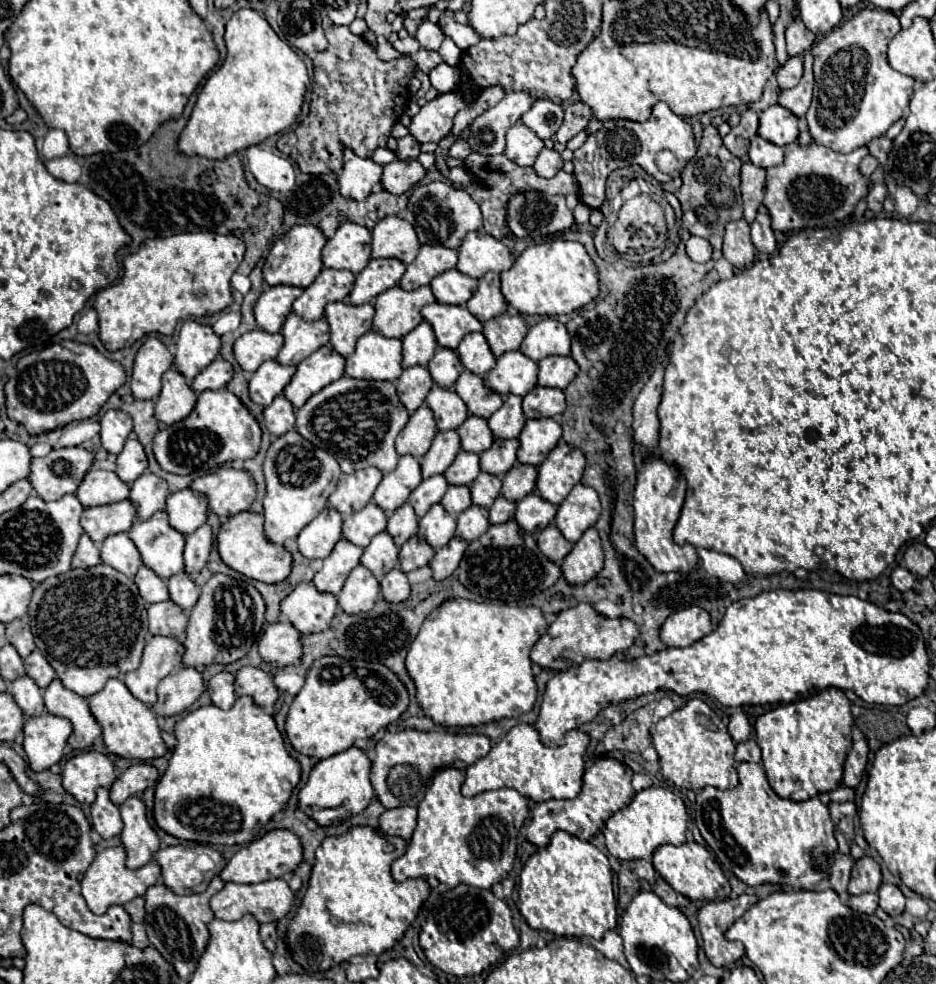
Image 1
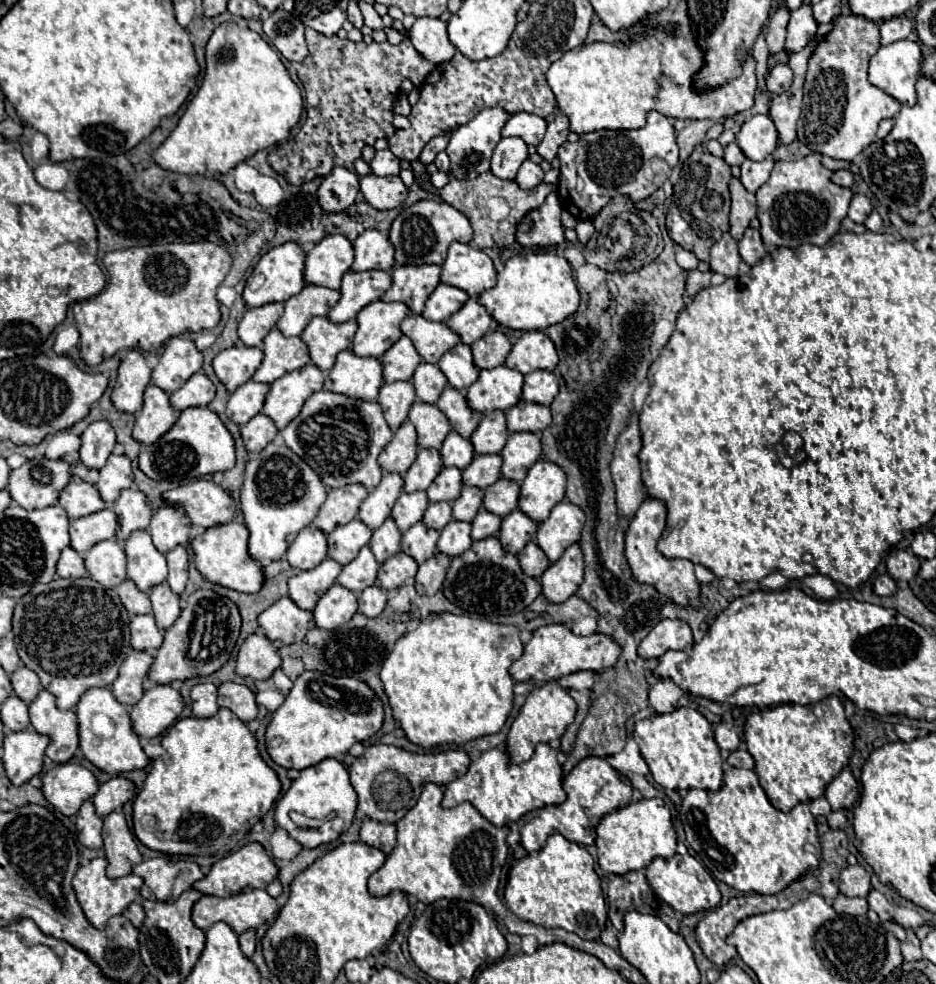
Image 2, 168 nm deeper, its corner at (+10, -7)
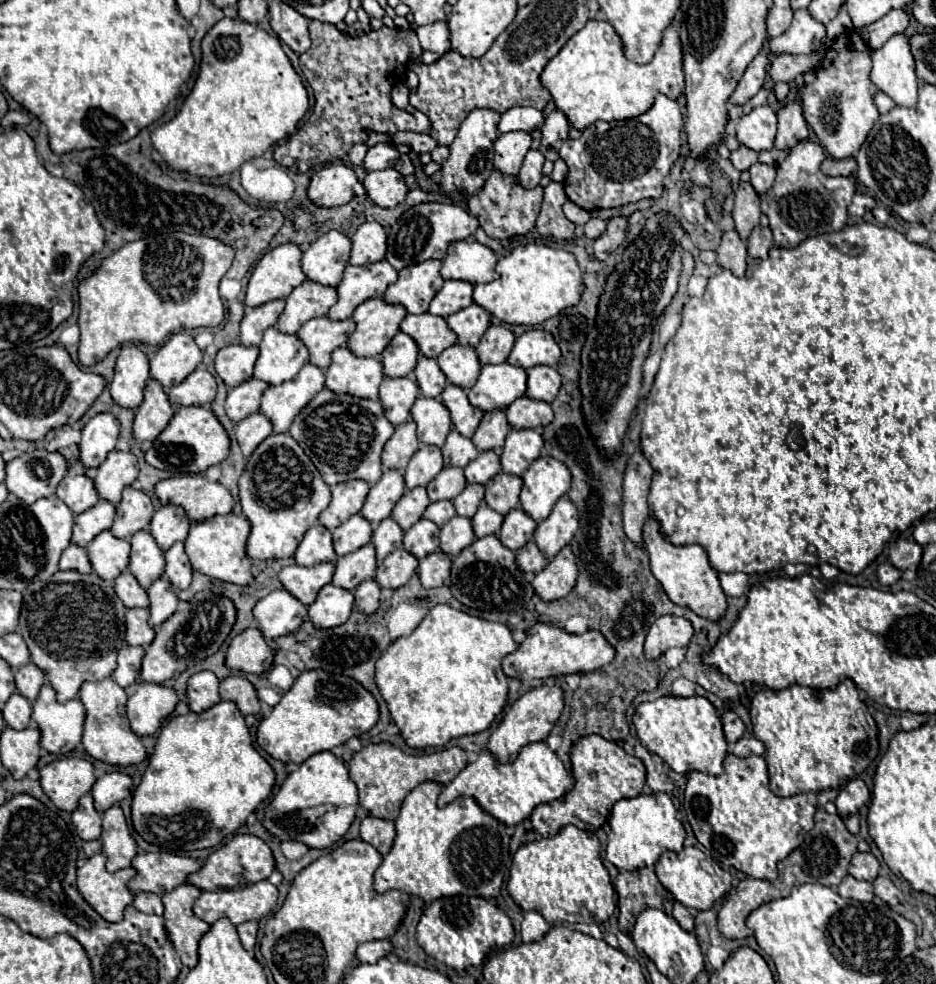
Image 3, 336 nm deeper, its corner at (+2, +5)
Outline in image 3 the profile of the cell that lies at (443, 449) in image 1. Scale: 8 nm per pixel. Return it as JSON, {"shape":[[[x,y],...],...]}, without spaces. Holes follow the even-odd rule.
{"shape":[[[421,445],[417,453],[411,457],[409,467],[405,471],[405,487],[413,489],[419,485],[427,485],[433,477],[443,469],[441,449],[435,445]]]}

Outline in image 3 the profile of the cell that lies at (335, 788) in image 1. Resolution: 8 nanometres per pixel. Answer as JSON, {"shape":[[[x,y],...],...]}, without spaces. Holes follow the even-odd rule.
{"shape":[[[321,751],[309,757],[305,763],[299,765],[297,771],[289,773],[289,777],[283,781],[277,795],[271,799],[271,803],[265,807],[265,819],[263,827],[277,839],[277,841],[299,841],[307,847],[325,849],[337,843],[349,829],[351,821],[355,819],[357,811],[357,787],[349,779],[347,767],[341,759],[337,759],[331,751]],[[317,805],[333,805],[331,811],[327,811],[327,817],[319,817],[315,821],[307,821],[303,817],[297,817],[307,807]]]}

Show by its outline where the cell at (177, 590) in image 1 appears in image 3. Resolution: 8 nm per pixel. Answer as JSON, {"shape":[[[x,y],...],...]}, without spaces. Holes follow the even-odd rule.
{"shape":[[[165,575],[159,577],[147,589],[147,595],[149,595],[149,625],[157,627],[175,613],[179,599],[175,595],[173,585],[169,583],[169,579]]]}

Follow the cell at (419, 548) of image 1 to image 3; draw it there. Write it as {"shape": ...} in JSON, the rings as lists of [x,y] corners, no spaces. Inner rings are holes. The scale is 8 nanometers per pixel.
{"shape":[[[397,549],[389,557],[385,557],[385,561],[377,567],[375,581],[379,583],[379,587],[399,589],[399,587],[407,585],[407,581],[413,577],[415,569],[417,569],[417,559],[411,553],[407,553],[405,549]]]}

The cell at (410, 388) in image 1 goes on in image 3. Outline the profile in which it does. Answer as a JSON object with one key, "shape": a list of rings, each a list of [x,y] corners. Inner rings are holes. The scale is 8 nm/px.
{"shape":[[[385,377],[379,387],[379,399],[385,409],[385,417],[391,425],[401,425],[409,419],[409,411],[419,395],[417,383],[411,377],[399,377],[391,379]]]}

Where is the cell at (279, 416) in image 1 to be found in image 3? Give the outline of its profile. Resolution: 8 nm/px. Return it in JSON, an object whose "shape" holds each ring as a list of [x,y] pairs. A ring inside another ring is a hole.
{"shape":[[[253,413],[247,419],[243,419],[241,423],[237,423],[235,435],[237,435],[243,457],[249,459],[251,453],[257,449],[257,445],[261,441],[265,441],[271,433],[273,433],[273,427],[271,427],[269,419],[263,417],[261,413]]]}

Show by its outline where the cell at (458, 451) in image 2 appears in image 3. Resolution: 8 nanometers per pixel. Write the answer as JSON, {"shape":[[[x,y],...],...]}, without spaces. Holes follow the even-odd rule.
{"shape":[[[451,429],[445,445],[441,447],[441,455],[445,467],[465,467],[469,461],[473,461],[479,455],[479,451],[471,439],[461,437],[461,433]]]}

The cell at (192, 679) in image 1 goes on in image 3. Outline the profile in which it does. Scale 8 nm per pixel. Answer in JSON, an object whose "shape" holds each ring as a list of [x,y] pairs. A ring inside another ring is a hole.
{"shape":[[[139,683],[137,693],[127,701],[127,719],[137,737],[155,735],[177,705],[177,695],[171,687]]]}

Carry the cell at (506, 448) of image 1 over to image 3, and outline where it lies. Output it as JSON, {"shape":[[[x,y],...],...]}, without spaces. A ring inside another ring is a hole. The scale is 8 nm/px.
{"shape":[[[481,451],[479,457],[465,467],[465,479],[467,479],[467,483],[475,481],[479,485],[485,485],[499,471],[501,471],[501,463],[499,463],[497,453],[495,451]]]}

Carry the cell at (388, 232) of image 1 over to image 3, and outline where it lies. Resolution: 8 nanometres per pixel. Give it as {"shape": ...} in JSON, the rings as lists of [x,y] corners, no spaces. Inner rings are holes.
{"shape":[[[363,223],[357,233],[351,237],[351,265],[367,265],[385,259],[387,251],[387,235],[385,229],[375,223]]]}

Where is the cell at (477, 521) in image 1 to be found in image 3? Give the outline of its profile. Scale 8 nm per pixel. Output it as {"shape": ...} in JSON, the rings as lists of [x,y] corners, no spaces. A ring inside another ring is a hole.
{"shape":[[[457,515],[441,527],[441,533],[439,533],[441,545],[439,547],[443,553],[457,555],[457,553],[461,553],[461,549],[469,547],[473,541],[475,541],[475,533],[473,533],[471,521],[467,517]]]}

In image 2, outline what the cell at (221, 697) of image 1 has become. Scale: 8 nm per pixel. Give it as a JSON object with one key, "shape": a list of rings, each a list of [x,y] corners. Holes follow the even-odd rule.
{"shape":[[[199,683],[191,689],[193,699],[193,715],[195,717],[213,717],[219,711],[217,705],[217,685]]]}

